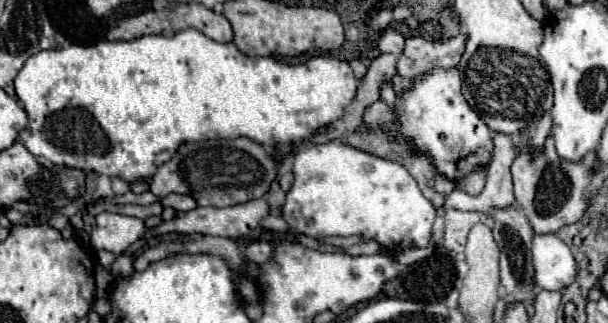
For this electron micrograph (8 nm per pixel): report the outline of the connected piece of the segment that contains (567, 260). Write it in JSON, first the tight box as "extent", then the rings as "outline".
{"extent":[532,235,576,291],"outline":[[[534,235],[532,239],[534,283],[540,289],[558,291],[576,277],[576,263],[566,243],[556,235]]]}

